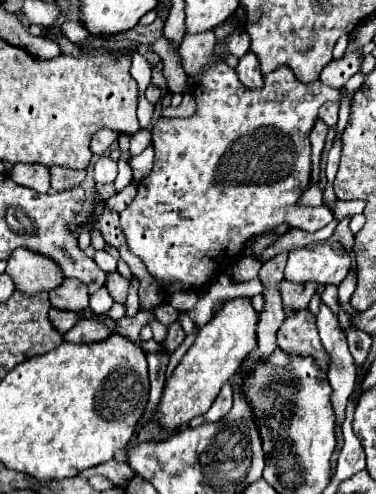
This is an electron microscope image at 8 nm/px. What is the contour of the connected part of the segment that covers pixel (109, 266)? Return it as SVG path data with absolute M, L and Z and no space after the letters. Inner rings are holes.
M97 251L95 253L95 263L105 271L105 273L109 273L109 271L115 271L115 267L117 267L117 259L113 259L109 253L105 253L105 251Z

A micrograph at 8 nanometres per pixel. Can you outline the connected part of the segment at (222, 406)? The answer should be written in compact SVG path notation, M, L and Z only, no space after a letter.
M227 383L227 385L223 385L223 389L221 389L219 397L215 399L215 403L211 405L211 409L203 415L205 423L221 421L231 411L231 405L233 405L233 393L231 393L231 383Z

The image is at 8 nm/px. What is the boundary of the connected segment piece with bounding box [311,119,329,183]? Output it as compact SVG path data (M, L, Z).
M317 119L315 127L311 131L311 147L313 147L313 151L311 151L311 157L313 157L313 171L311 171L313 177L311 177L311 183L315 183L319 179L319 161L321 161L321 151L323 151L323 145L325 145L327 129L329 127L321 119Z

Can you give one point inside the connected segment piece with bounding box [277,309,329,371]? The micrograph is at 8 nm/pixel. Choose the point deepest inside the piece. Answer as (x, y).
(298, 335)

